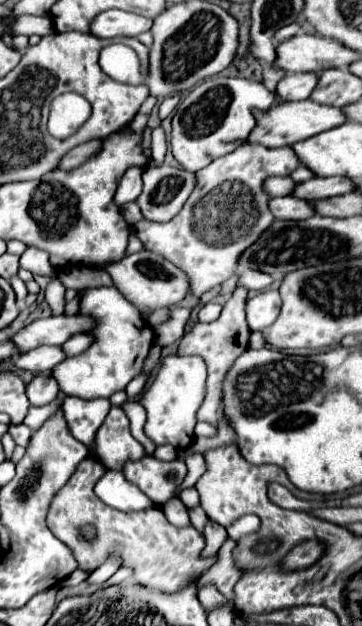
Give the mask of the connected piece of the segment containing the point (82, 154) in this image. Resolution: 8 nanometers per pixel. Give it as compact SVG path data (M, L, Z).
M102 139L86 141L86 143L74 147L72 151L68 151L68 153L62 157L60 169L76 169L76 167L80 167L84 161L88 161L90 157L94 157L100 149L102 149Z

